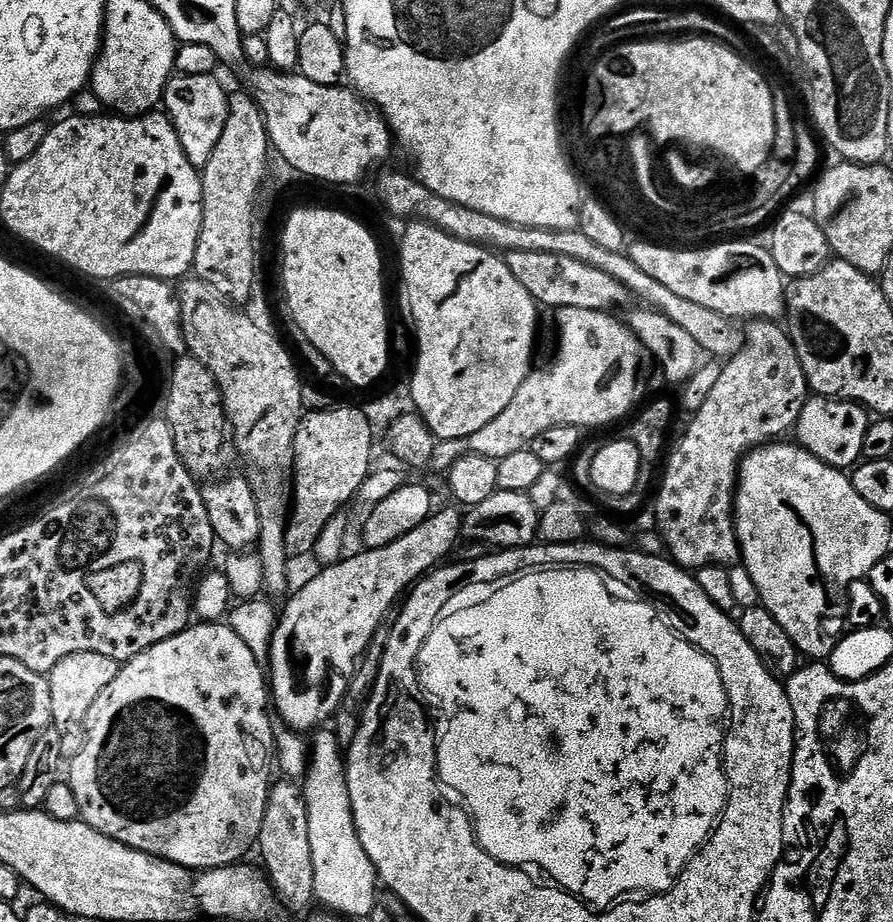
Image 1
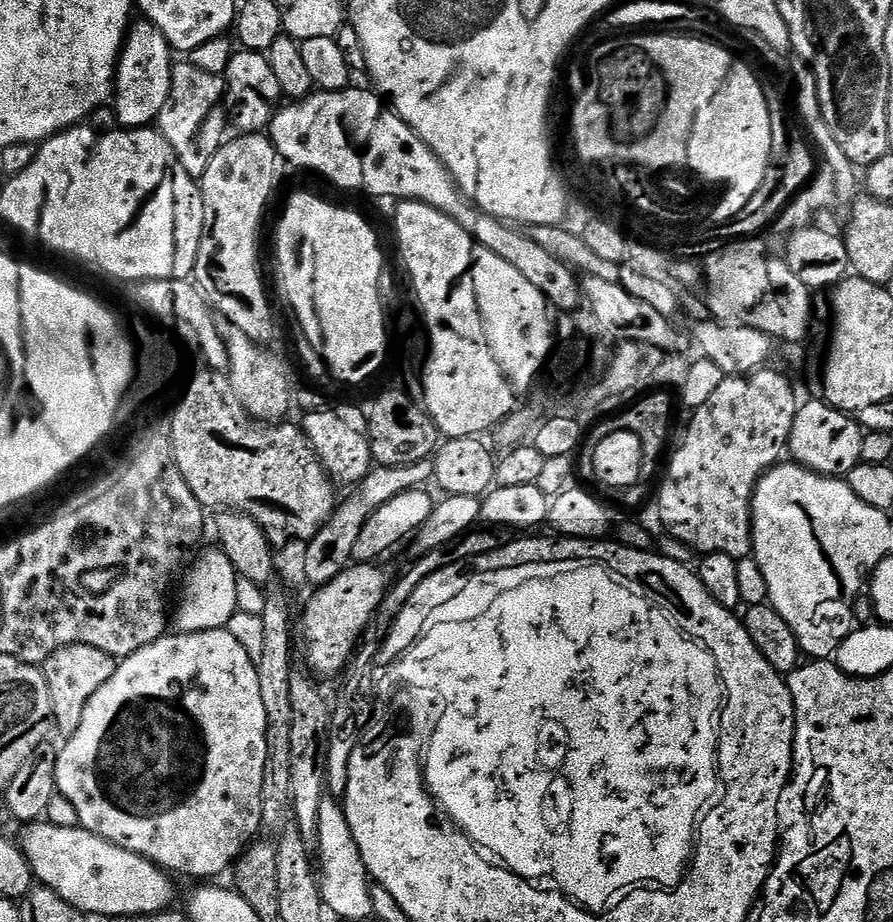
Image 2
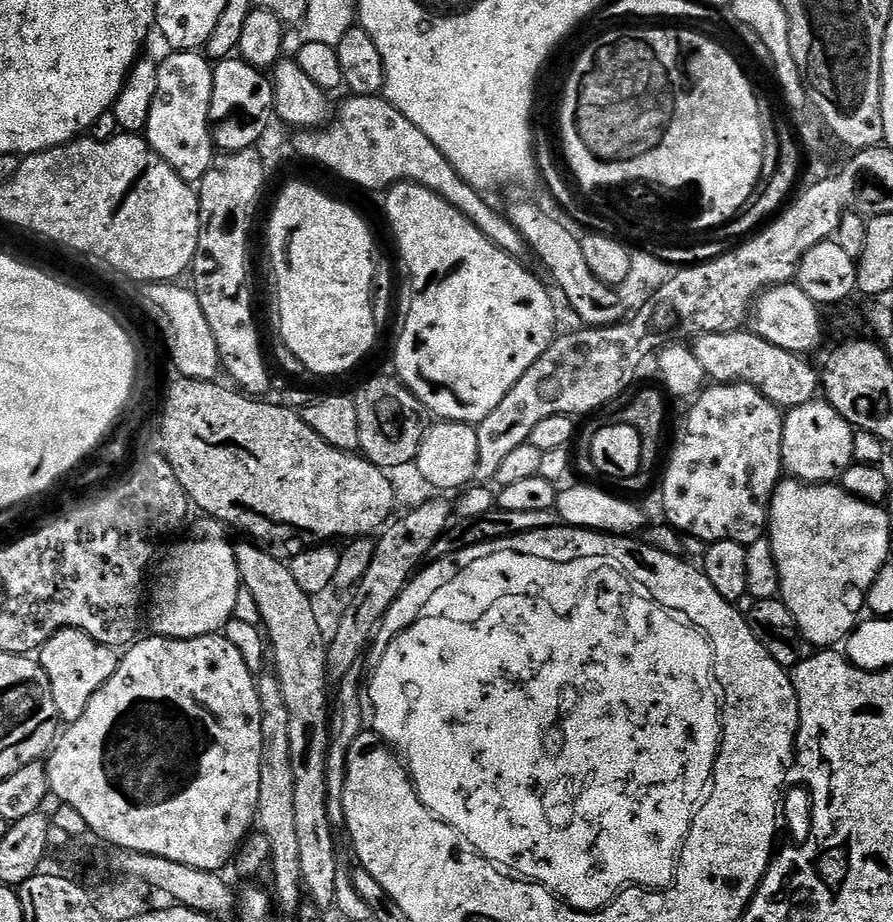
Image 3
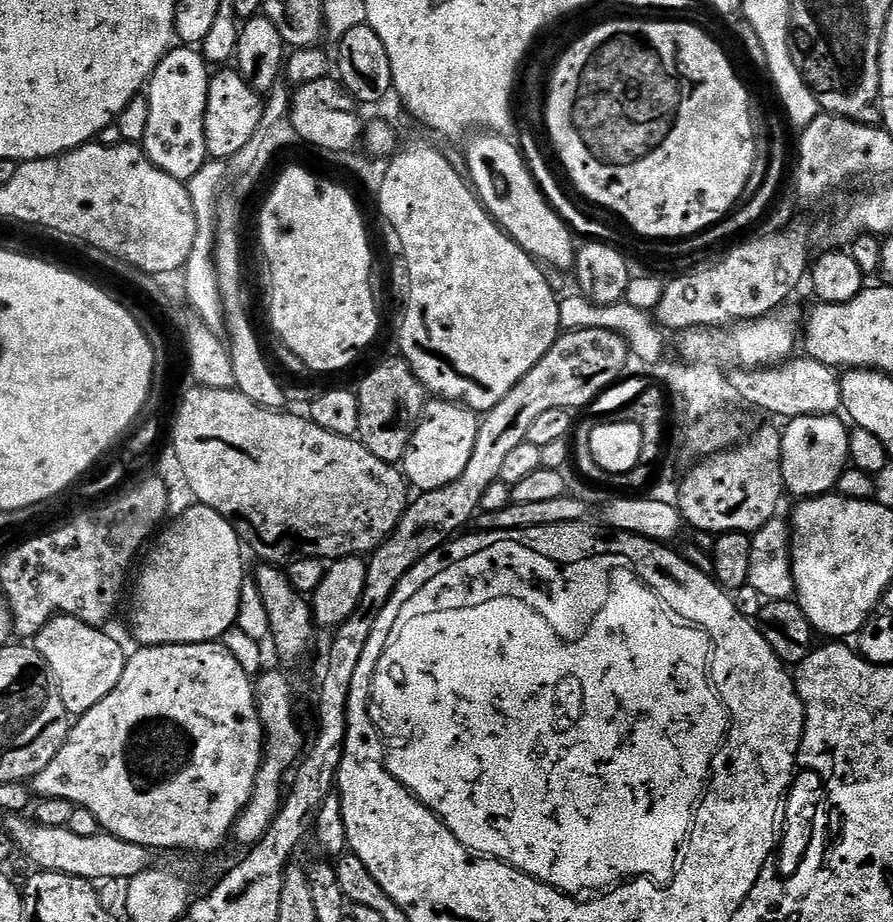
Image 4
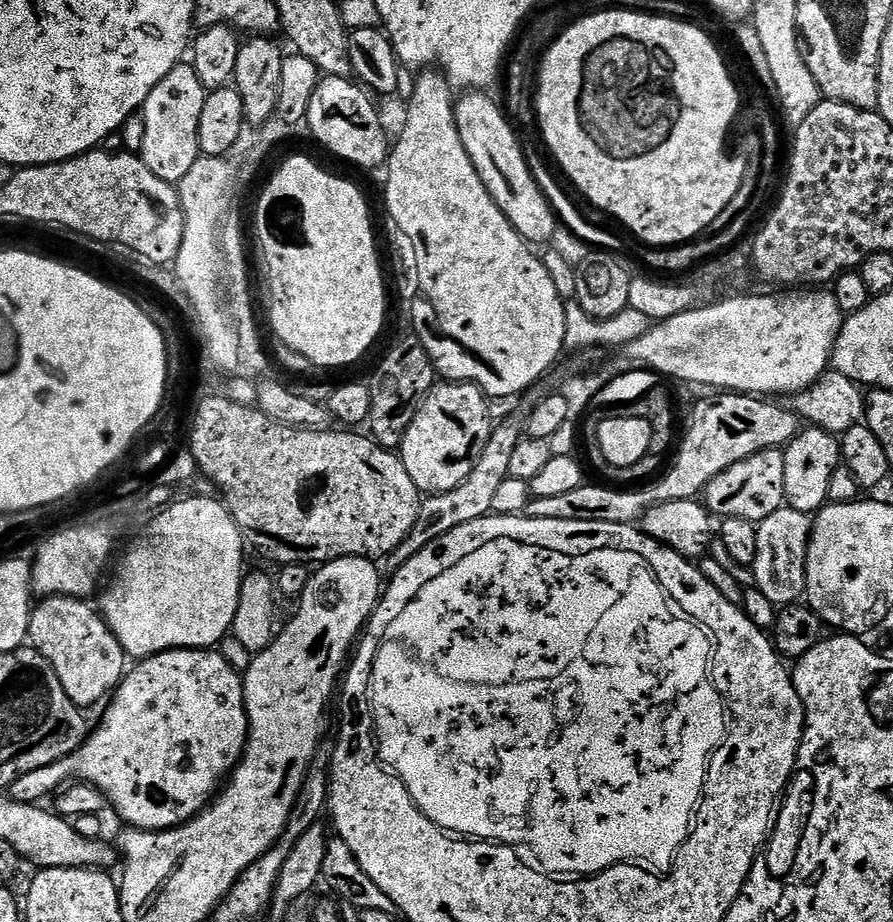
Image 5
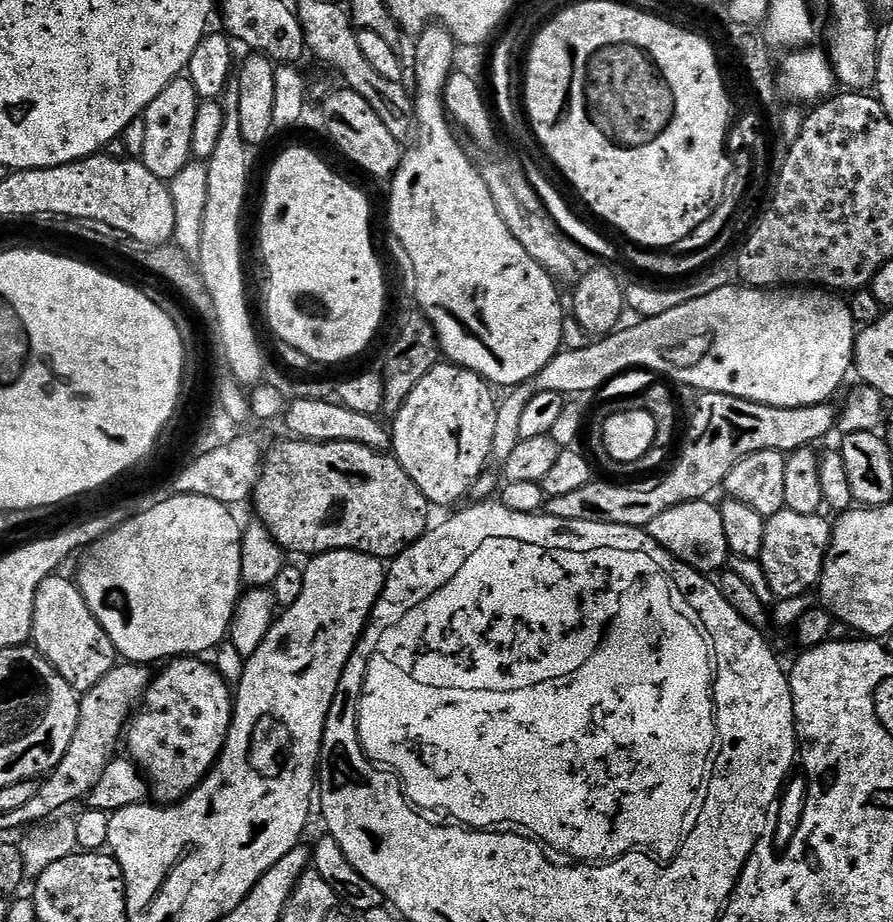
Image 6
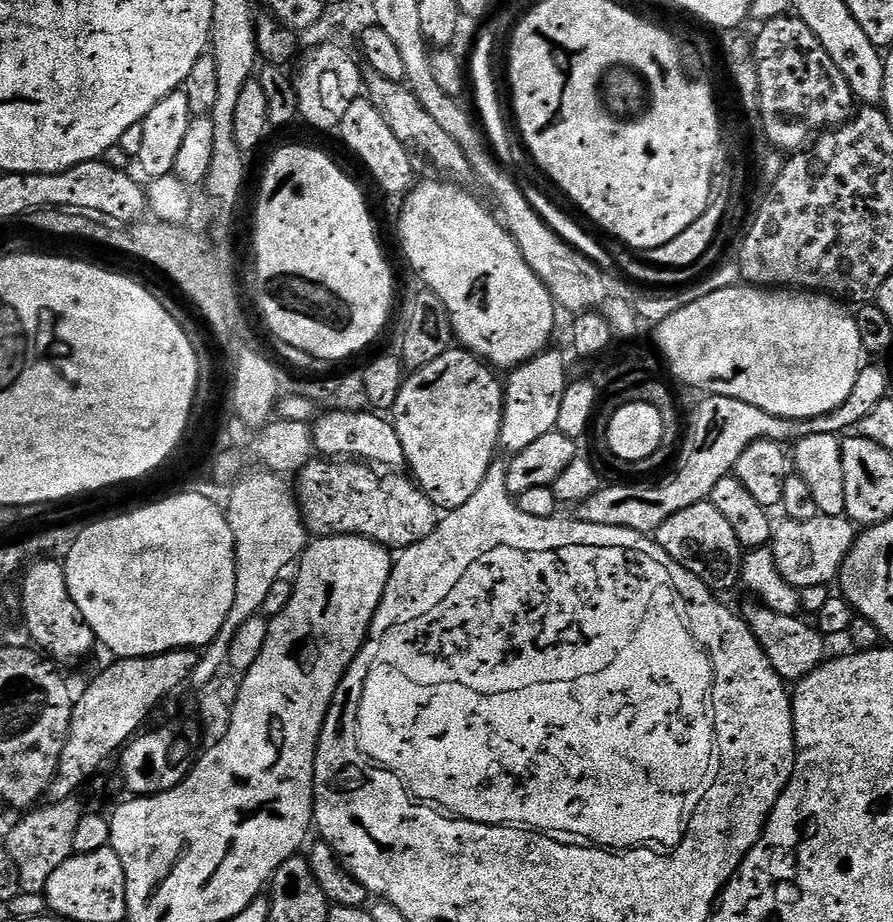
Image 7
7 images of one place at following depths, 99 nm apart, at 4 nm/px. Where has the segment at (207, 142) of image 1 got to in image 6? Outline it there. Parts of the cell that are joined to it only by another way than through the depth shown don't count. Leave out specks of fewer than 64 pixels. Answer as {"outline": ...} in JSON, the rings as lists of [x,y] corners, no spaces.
{"outline":[[[178,78],[150,102],[144,111],[146,122],[146,146],[142,162],[150,174],[165,182],[172,181],[180,171],[193,159],[192,139],[194,138],[194,114],[198,114],[200,96],[187,78]]]}

